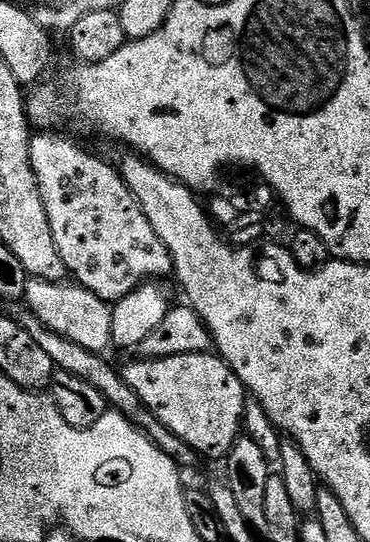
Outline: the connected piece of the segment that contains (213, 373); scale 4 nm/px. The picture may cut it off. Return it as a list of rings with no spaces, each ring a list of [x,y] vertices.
[[[194,352],[160,360],[135,358],[132,364],[122,365],[121,374],[143,405],[200,457],[225,458],[239,441],[249,396],[237,374],[218,354]]]

